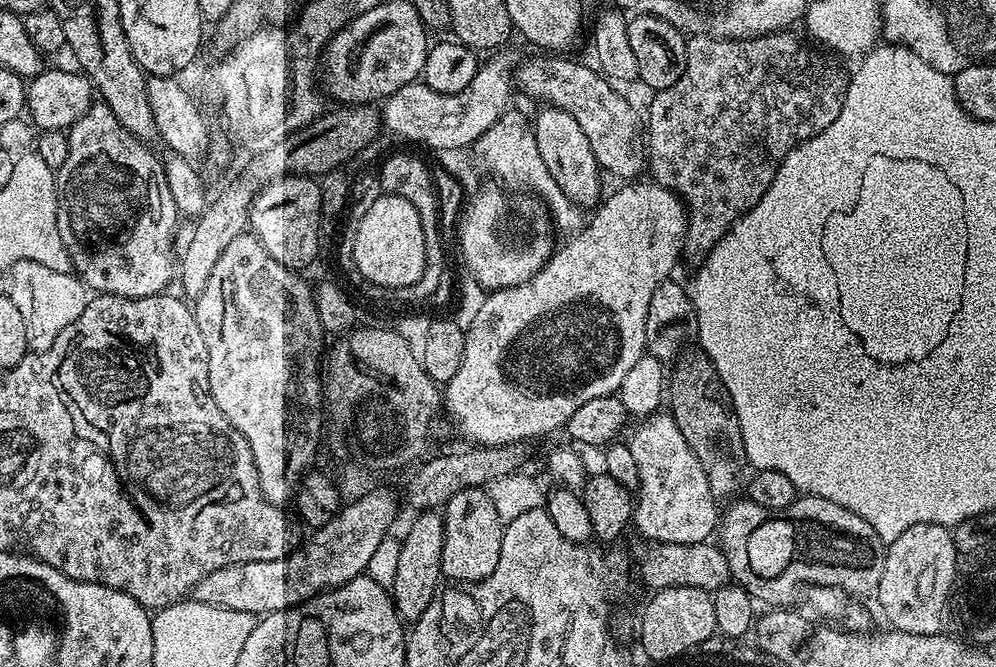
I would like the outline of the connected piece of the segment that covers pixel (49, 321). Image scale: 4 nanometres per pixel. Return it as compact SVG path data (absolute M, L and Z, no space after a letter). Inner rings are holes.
M14 262L12 267L7 269L8 288L6 295L18 306L26 325L26 342L29 349L34 352L41 352L50 346L54 346L54 338L86 310L90 299L89 289L83 280L72 272L59 272L42 266L42 262Z

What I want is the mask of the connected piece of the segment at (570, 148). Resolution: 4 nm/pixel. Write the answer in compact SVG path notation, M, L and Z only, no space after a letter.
M544 106L539 109L536 120L531 121L532 133L538 142L538 154L542 154L542 162L546 162L546 170L550 170L550 178L558 182L562 194L570 198L573 204L596 206L601 203L602 191L600 192L600 176L602 169L596 160L594 150L590 150L590 141L586 134L582 134L582 126L566 114L566 110Z

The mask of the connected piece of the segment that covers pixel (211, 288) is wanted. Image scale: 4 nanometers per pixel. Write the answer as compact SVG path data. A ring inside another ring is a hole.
M245 234L234 238L226 250L218 257L218 262L214 262L214 268L210 270L210 278L206 278L206 290L202 290L200 296L195 297L194 311L198 330L202 330L202 338L206 338L206 350L208 351L208 373L210 374L210 394L214 402L218 402L218 410L226 414L230 426L250 442L250 454L254 454L254 466L258 466L258 480L262 494L272 504L281 506L287 505L295 497L296 490L300 482L300 477L309 471L312 459L316 456L316 447L320 444L320 423L323 425L326 420L322 411L322 357L325 355L324 339L326 333L319 321L318 310L316 309L316 297L314 288L303 280L299 271L287 268L282 262L270 258L266 246L256 236Z

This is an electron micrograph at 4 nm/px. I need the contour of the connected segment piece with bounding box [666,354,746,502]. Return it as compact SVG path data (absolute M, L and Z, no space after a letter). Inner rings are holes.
M700 354L687 356L677 361L674 378L671 377L667 383L666 400L668 404L670 402L668 413L674 418L675 425L686 439L687 445L694 450L695 456L702 463L712 496L717 501L726 502L735 497L739 486L740 489L742 486L739 474L746 457L740 423L732 409L724 383L711 361Z

